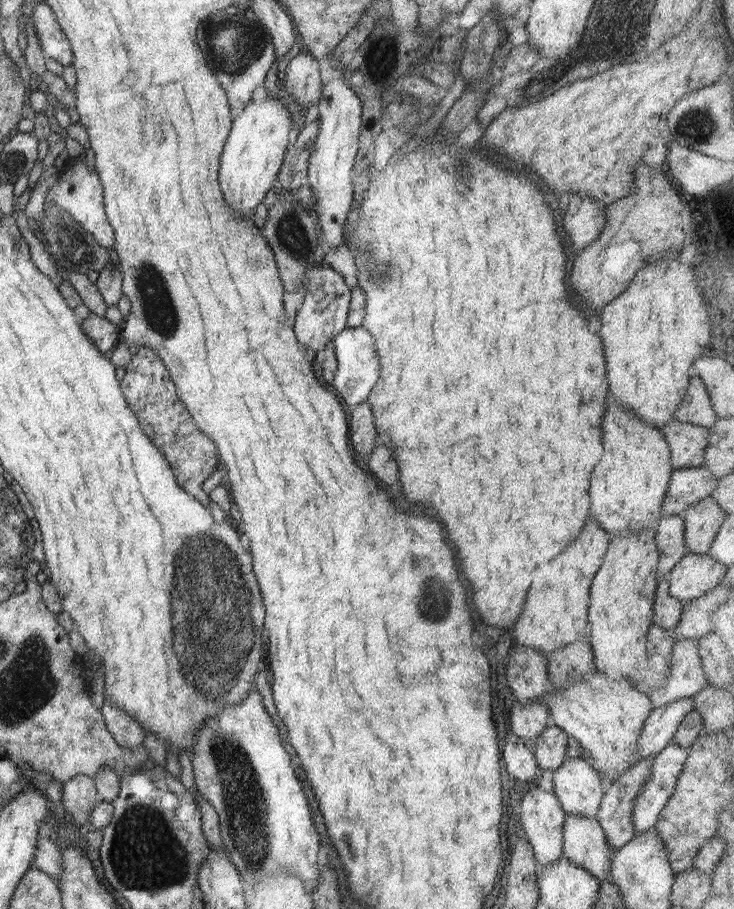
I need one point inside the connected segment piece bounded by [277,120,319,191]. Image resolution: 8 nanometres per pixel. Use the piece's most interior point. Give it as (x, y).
(293, 175)

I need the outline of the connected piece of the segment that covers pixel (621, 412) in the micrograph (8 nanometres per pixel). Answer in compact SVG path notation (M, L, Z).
M611 394L606 400L602 421L602 446L604 452L594 468L594 486L590 490L592 506L590 518L604 524L612 537L622 536L632 529L655 527L664 516L662 505L673 471L670 447L662 431L637 418L628 407L620 405Z

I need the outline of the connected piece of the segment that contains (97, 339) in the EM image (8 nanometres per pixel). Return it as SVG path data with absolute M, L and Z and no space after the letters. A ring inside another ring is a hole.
M91 312L88 317L82 320L84 334L90 337L92 343L98 347L101 353L112 350L120 339L120 326L117 326L106 319L105 316Z

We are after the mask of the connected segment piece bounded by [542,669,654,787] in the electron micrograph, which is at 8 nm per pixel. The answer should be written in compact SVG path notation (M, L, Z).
M594 669L590 674L585 674L584 679L580 681L570 681L562 685L556 691L546 691L542 701L548 706L550 716L569 737L575 740L585 750L588 757L594 759L594 769L604 782L605 787L612 784L614 779L618 779L624 771L628 771L637 756L637 743L640 733L644 728L644 723L648 720L648 715L653 711L654 704L647 694L640 692L635 685L628 679L612 679L598 670Z

